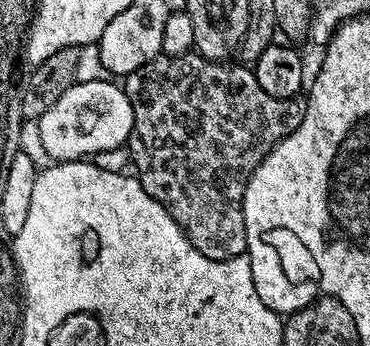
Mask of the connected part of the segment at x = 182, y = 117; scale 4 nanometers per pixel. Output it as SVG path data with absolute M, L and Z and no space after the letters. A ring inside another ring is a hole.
M189 51L177 57L161 55L155 57L150 63L138 67L138 71L129 73L122 81L123 91L129 97L130 105L133 108L133 129L127 139L126 149L132 152L132 161L136 164L136 169L134 169L135 176L139 177L144 190L154 200L166 207L168 214L179 223L180 229L188 236L194 248L202 251L202 255L206 255L206 259L214 259L215 261L225 261L226 259L245 256L246 223L244 222L244 192L248 186L250 175L259 167L262 159L266 159L269 151L276 145L279 145L281 139L286 134L293 133L298 127L298 123L302 123L302 115L306 115L306 107L308 106L307 100L300 95L286 99L268 95L262 89L253 70L247 64L235 64L211 61L195 51Z

